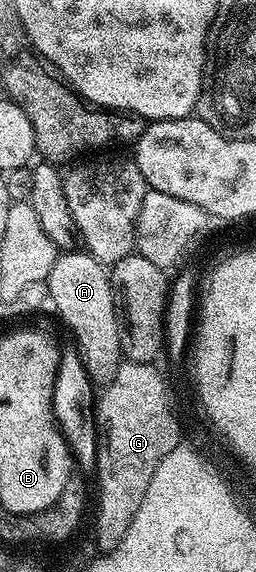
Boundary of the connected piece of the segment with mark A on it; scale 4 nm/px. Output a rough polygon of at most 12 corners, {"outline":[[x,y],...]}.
{"outline":[[86,250],[56,254],[50,306],[75,334],[89,379],[125,361],[108,268]]}

